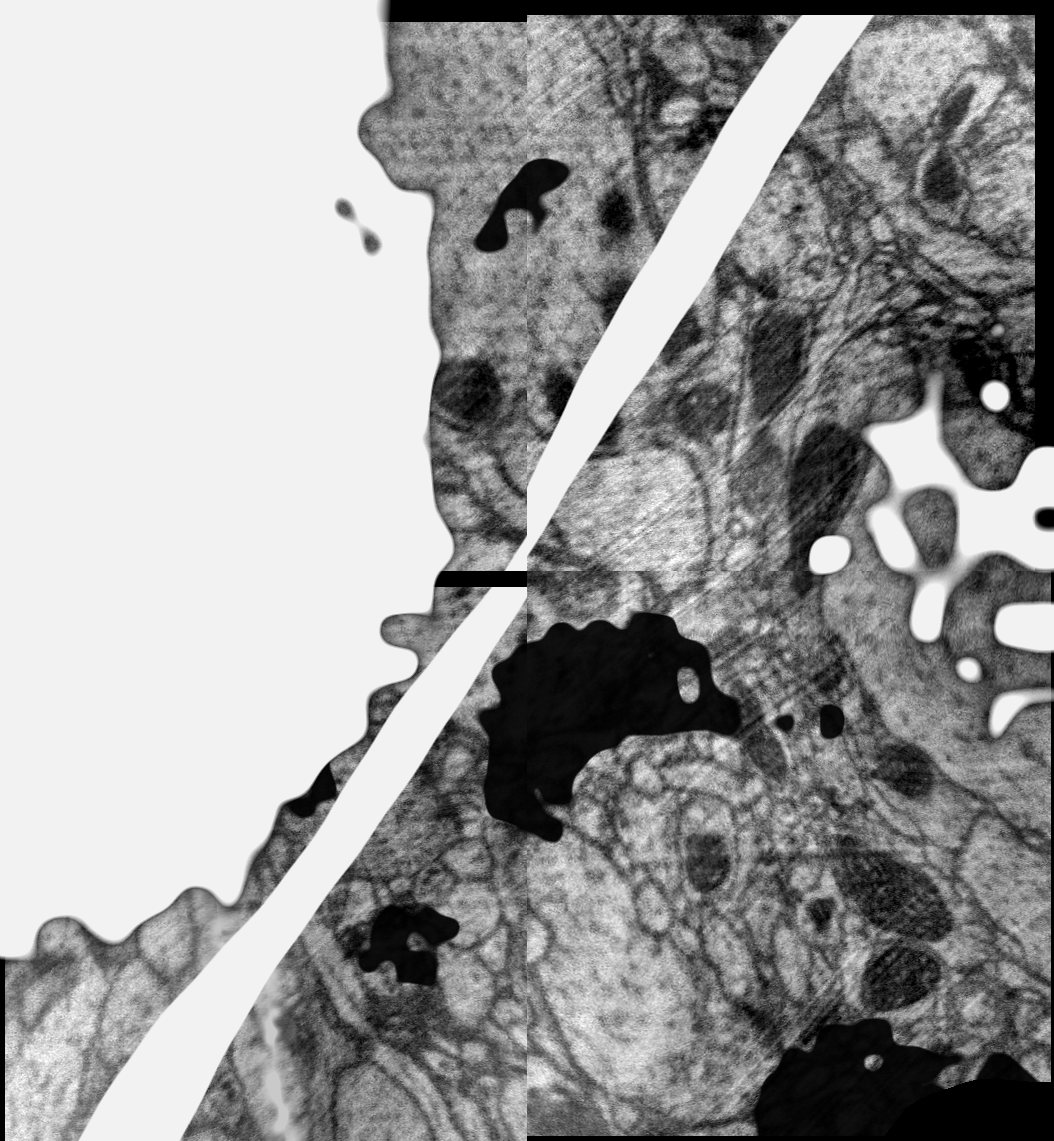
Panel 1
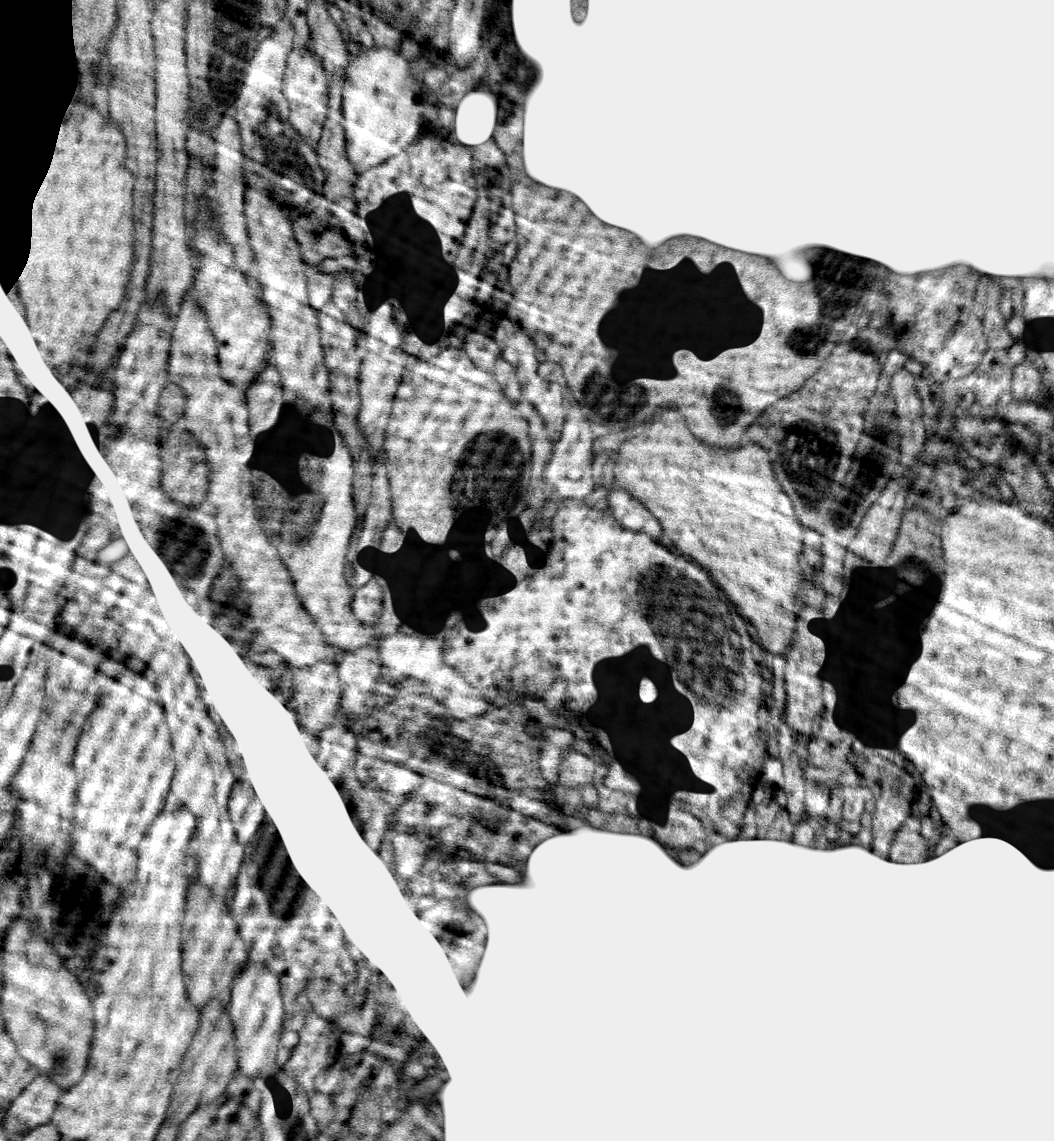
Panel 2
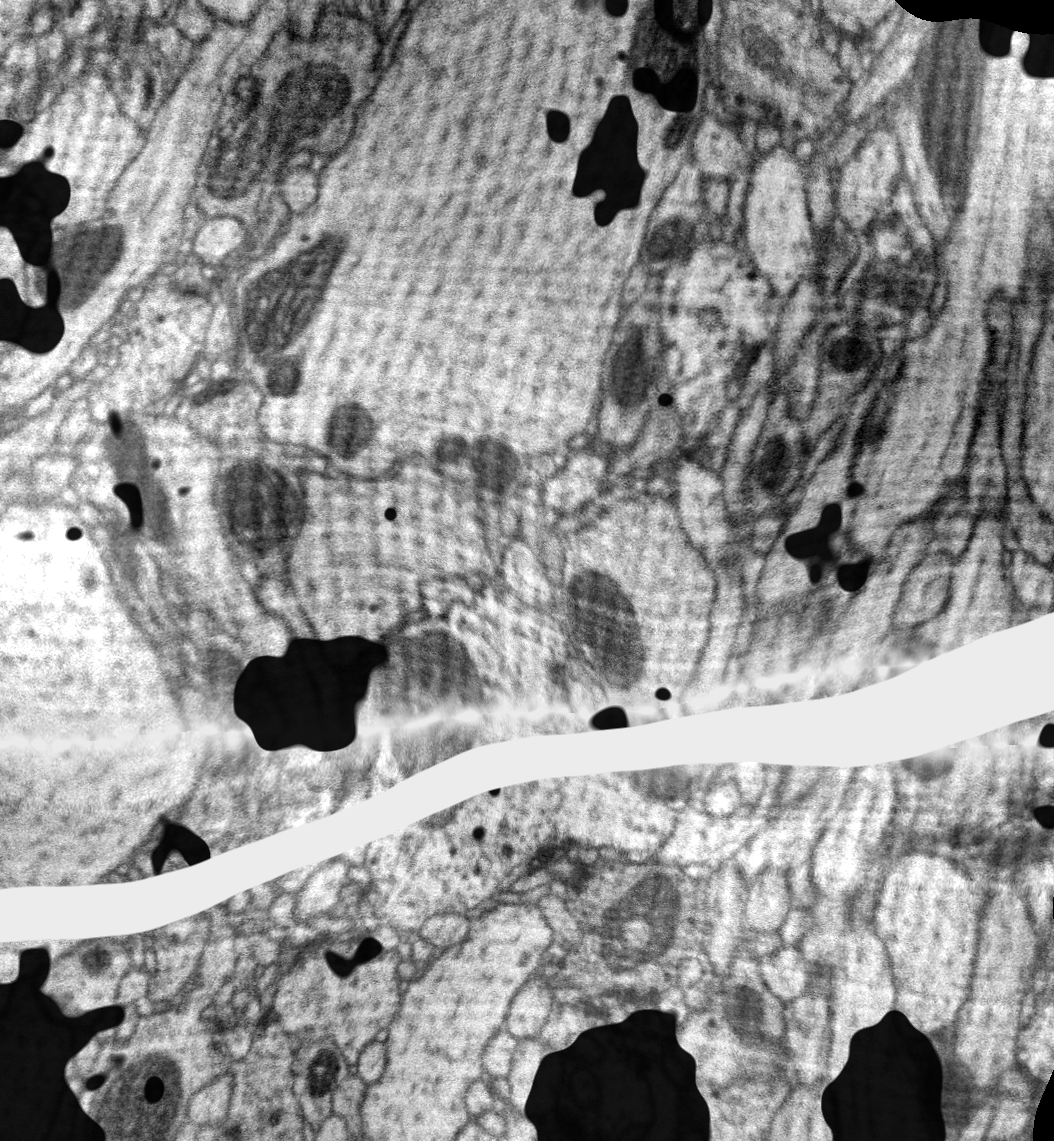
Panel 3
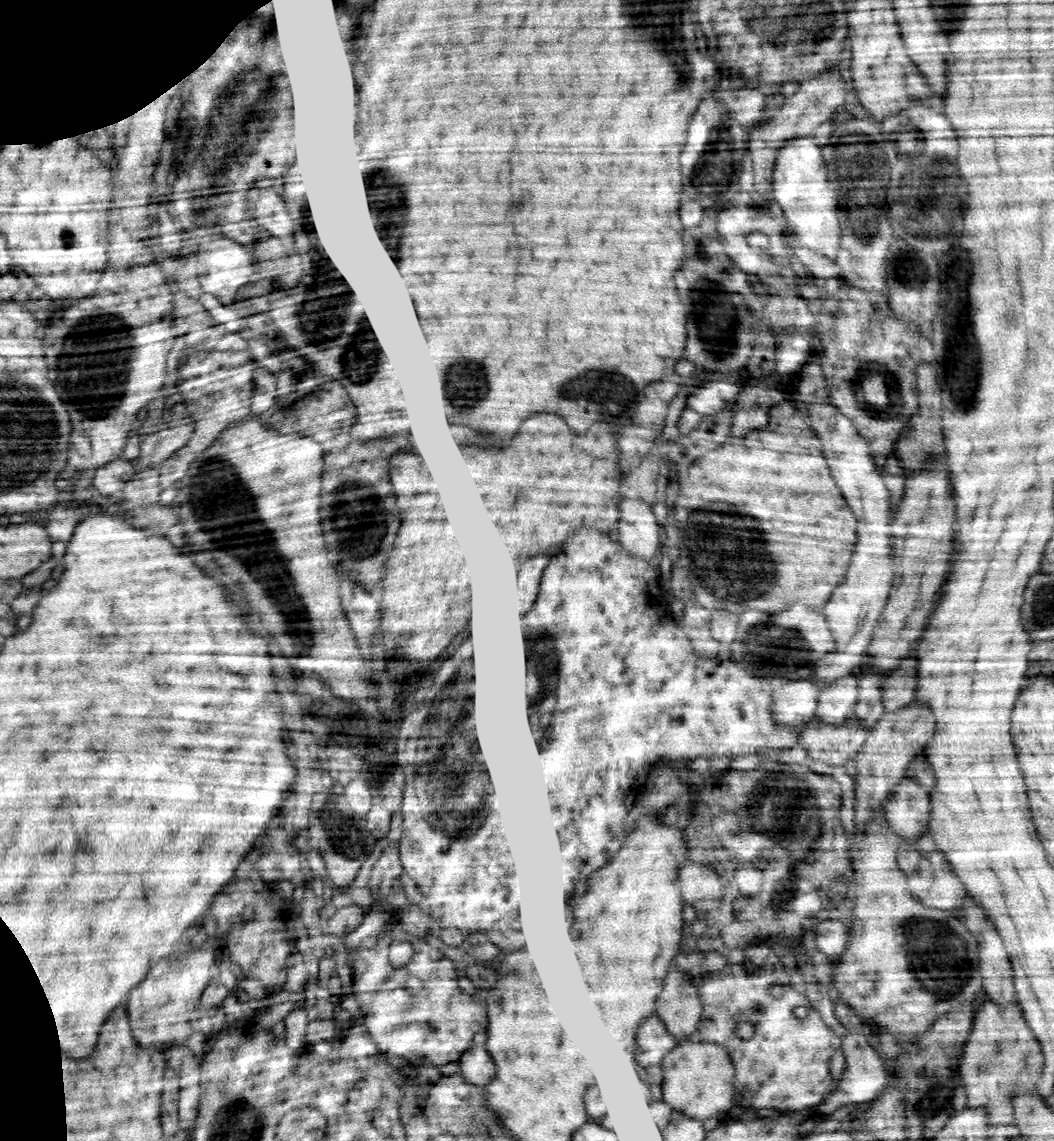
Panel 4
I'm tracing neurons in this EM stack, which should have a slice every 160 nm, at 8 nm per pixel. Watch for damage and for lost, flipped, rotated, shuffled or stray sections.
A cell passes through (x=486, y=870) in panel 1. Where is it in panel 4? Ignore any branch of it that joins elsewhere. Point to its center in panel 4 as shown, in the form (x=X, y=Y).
(x=679, y=1009)

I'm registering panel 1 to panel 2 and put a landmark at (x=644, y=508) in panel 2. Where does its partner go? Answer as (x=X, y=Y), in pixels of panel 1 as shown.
(x=498, y=503)

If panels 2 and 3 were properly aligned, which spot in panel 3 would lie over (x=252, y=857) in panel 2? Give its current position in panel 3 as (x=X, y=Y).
(x=777, y=995)

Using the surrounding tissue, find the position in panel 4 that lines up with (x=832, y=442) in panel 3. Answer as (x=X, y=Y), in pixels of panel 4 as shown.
(x=922, y=368)

